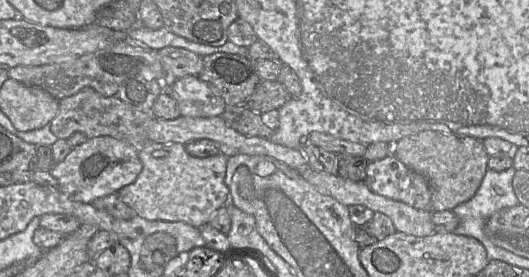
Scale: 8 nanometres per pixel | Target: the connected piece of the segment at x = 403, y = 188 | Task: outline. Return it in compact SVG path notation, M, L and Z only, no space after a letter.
M394 154L369 162L365 183L378 195L431 211L431 191L427 180L405 166Z

